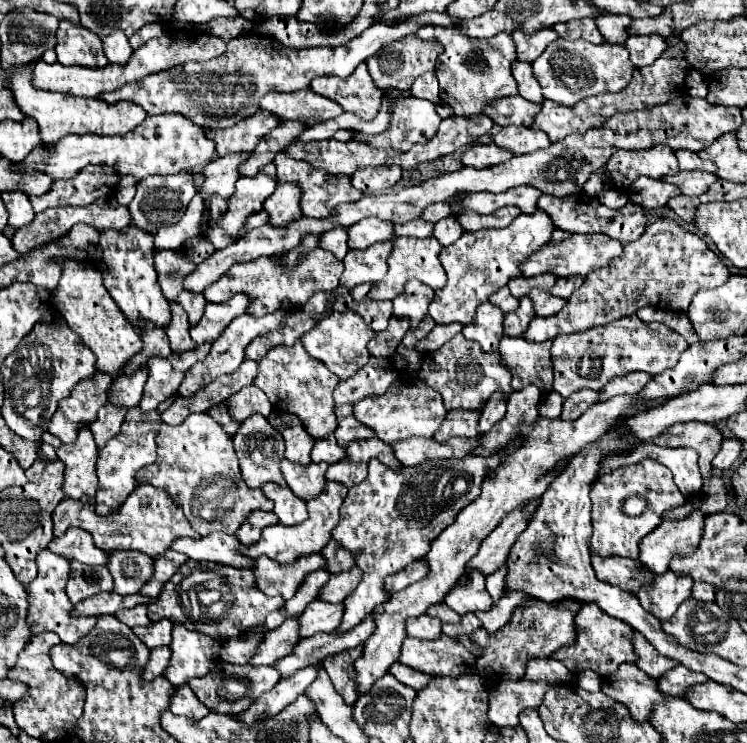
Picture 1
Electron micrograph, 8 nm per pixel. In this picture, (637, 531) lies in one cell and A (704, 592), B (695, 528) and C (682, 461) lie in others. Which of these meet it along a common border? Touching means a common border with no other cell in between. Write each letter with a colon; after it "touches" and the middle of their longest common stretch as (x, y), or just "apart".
A: apart
B: touches (645, 536)
C: touches (653, 460)

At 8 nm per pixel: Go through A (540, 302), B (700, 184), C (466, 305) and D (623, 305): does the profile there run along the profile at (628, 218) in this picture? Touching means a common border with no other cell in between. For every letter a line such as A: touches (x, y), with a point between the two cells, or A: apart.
A: apart
B: apart
C: touches (549, 216)
D: touches (640, 236)

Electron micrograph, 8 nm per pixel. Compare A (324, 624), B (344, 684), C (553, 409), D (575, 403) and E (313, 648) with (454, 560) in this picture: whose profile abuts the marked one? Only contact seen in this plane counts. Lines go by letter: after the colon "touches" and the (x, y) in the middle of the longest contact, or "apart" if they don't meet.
A: apart
B: touches (355, 671)
C: touches (550, 418)
D: touches (579, 416)
E: touches (374, 630)

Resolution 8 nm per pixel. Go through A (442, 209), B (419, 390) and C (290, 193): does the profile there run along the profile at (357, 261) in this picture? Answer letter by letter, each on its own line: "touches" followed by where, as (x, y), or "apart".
A: apart
B: apart
C: apart

